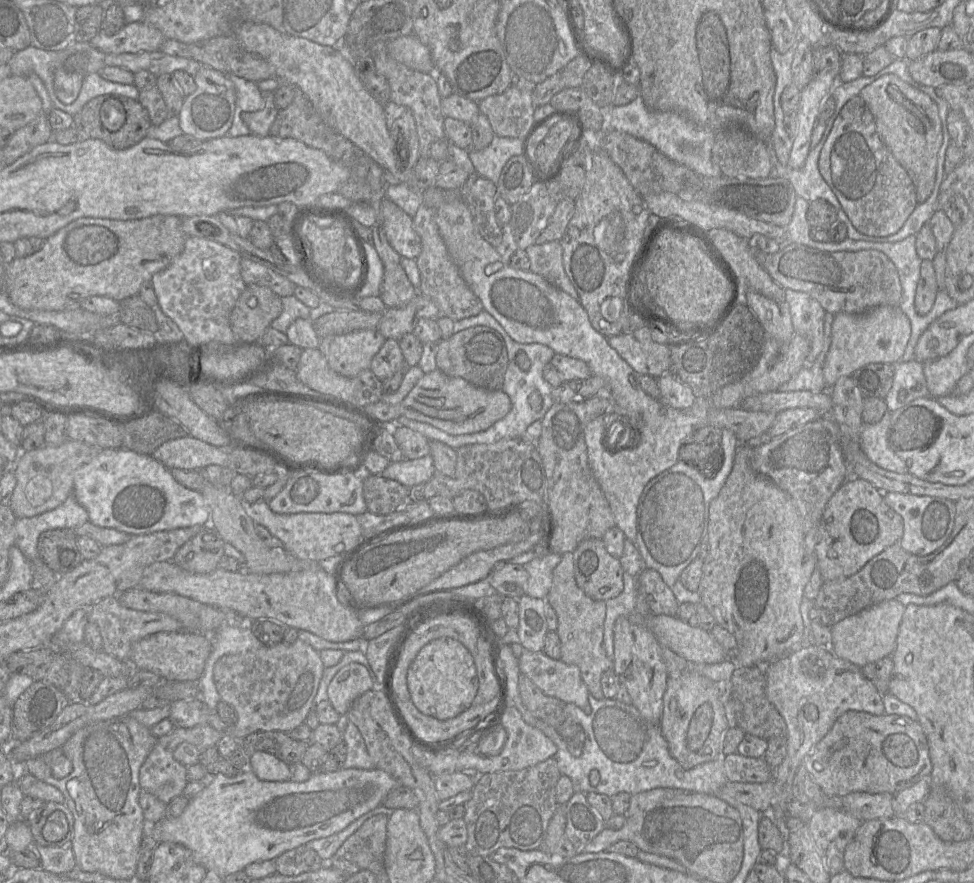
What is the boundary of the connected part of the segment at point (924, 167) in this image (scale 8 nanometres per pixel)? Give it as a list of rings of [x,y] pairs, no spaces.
[[[895,74],[883,75],[862,89],[859,96],[864,99],[875,119],[881,141],[911,178],[917,203],[924,203],[935,185],[938,152],[943,142],[942,122],[936,103],[928,94]]]

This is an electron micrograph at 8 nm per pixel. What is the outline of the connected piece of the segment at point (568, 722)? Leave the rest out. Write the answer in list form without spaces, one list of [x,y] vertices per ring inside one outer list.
[[[520,672],[519,692],[524,706],[537,719],[552,727],[566,742],[568,751],[581,755],[586,734],[582,726],[565,711],[566,703],[544,694],[527,676]]]

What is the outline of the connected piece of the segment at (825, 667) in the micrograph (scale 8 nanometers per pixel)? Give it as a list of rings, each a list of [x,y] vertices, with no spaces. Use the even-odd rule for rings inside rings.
[[[802,646],[765,665],[766,696],[783,717],[787,726],[787,755],[774,770],[775,794],[770,815],[785,837],[786,808],[792,798],[792,783],[804,758],[829,732],[835,721],[847,711],[885,714],[883,695],[863,675],[861,668],[837,657],[828,647]]]

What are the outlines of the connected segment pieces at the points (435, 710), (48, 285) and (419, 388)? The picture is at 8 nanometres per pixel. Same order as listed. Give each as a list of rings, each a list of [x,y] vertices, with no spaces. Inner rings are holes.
[[[442,637],[421,648],[407,672],[411,701],[423,714],[438,720],[452,719],[468,709],[478,690],[478,677],[473,657],[459,641]]]
[[[178,216],[128,221],[81,218],[44,240],[38,252],[2,265],[5,293],[23,309],[63,311],[92,296],[120,302],[138,295],[143,283],[168,268],[182,253],[186,238]]]
[[[436,369],[424,376],[399,404],[378,401],[362,411],[376,425],[392,428],[400,417],[427,423],[450,435],[472,434],[487,430],[511,410],[509,396],[502,390],[475,387],[460,377],[452,377]]]

